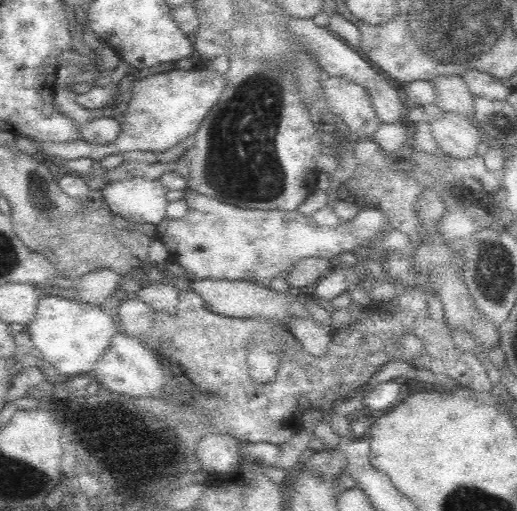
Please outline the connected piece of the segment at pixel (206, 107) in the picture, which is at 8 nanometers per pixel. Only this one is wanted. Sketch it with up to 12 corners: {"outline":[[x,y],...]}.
{"outline":[[209,63],[133,83],[121,135],[37,141],[41,159],[169,151],[197,133],[227,75]]}

